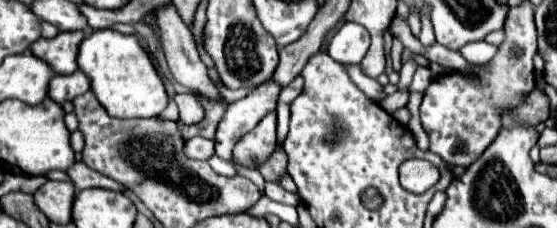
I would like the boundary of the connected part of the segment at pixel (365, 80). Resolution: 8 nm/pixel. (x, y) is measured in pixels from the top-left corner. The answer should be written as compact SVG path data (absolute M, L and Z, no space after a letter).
M346 66L346 68L350 70L350 72L348 72L350 78L352 78L352 80L354 80L354 82L356 82L356 84L374 100L374 102L380 104L380 102L386 98L384 88L382 88L374 78L368 78L366 74L362 74L362 70L360 70L358 66Z

